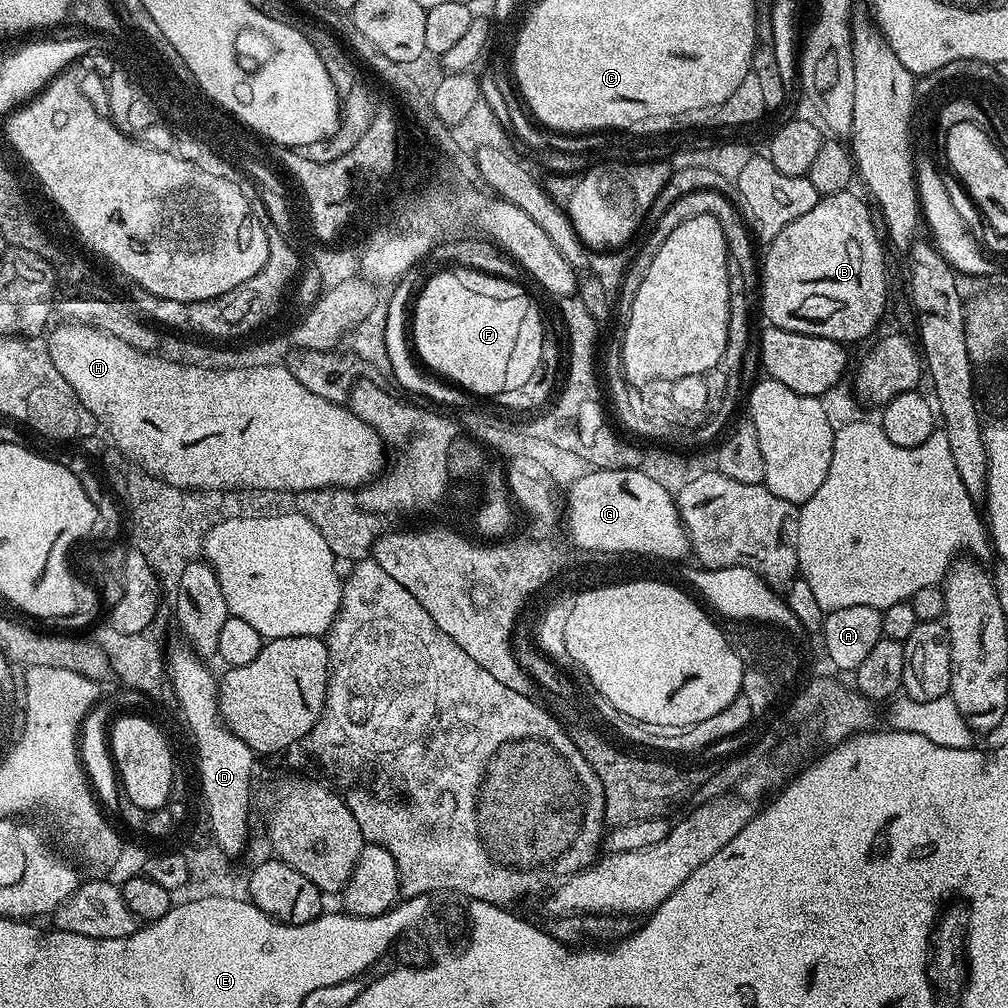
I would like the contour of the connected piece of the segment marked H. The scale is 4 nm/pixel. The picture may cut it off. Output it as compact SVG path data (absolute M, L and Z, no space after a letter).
M61 323L61 328L51 329L52 337L47 337L48 353L58 366L58 374L74 386L74 392L81 392L87 408L92 408L94 415L100 416L101 425L108 424L113 433L111 443L126 454L130 454L134 462L142 466L153 467L153 471L166 474L167 478L211 487L239 487L249 485L263 488L294 488L297 492L318 490L319 488L363 489L385 471L384 452L386 445L381 440L377 429L367 424L360 416L355 416L344 404L335 404L326 398L318 398L318 394L310 394L294 374L283 363L274 366L250 366L249 368L203 368L181 364L179 360L165 360L163 355L149 354L134 350L134 346L126 346L122 338L114 338L102 330L92 328L88 324Z

